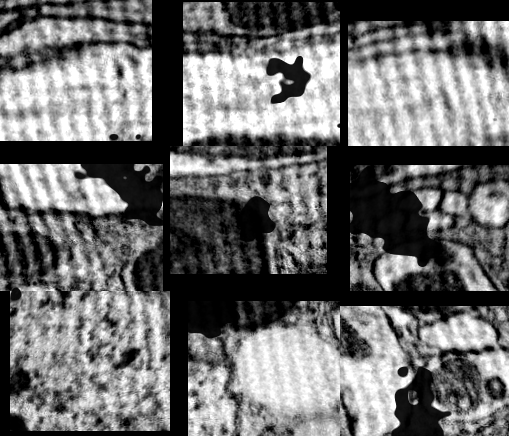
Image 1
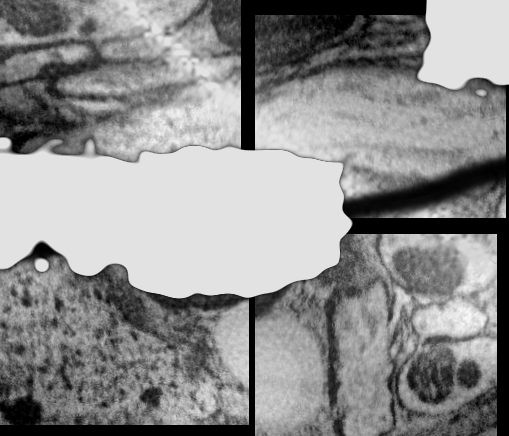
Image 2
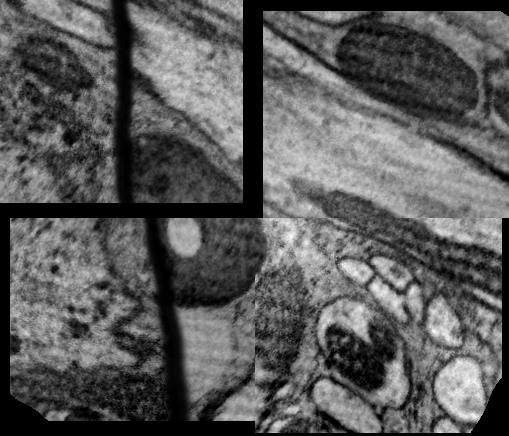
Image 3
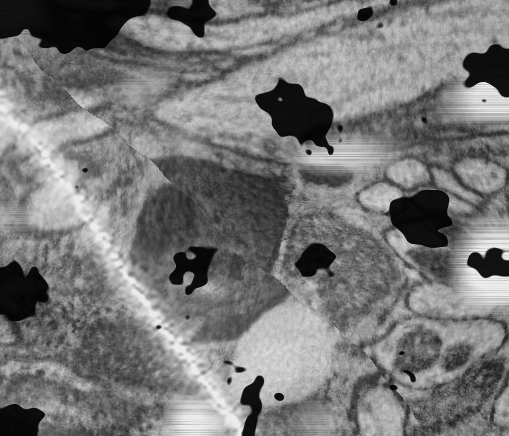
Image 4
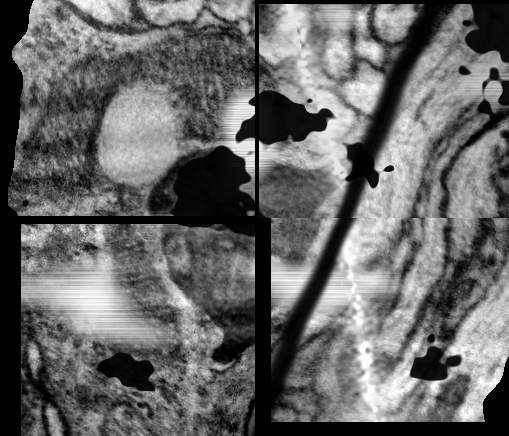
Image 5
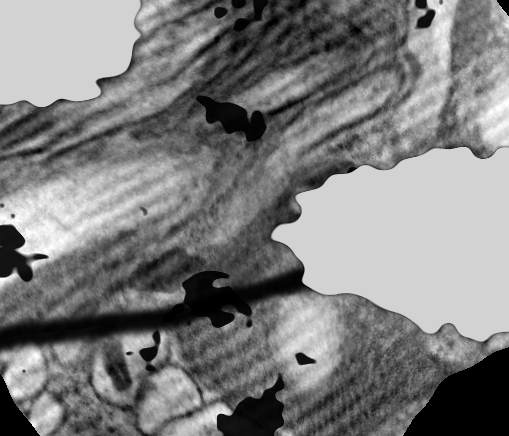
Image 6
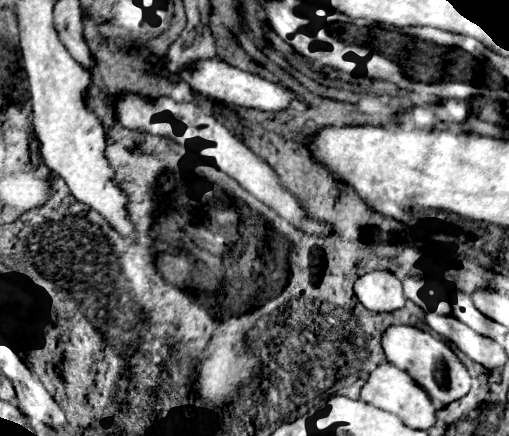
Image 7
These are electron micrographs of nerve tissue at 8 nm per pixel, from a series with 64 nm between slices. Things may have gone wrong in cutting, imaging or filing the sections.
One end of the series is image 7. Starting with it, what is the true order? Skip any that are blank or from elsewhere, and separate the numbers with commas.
7, 6, 5, 4, 3, 2, 1

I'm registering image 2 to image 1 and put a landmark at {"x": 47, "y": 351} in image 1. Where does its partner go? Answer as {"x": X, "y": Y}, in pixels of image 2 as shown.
{"x": 40, "y": 329}

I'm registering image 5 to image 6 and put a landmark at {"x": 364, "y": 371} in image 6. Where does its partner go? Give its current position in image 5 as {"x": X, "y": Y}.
{"x": 83, "y": 162}

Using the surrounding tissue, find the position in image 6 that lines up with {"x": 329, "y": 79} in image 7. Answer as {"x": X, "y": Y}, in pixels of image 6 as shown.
{"x": 152, "y": 108}

